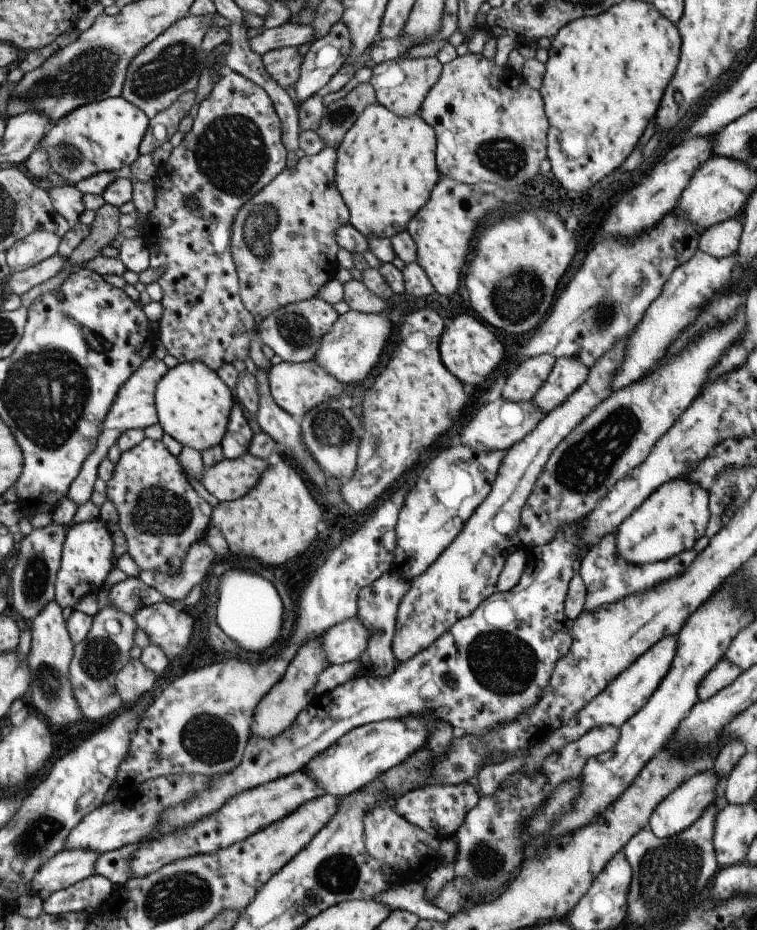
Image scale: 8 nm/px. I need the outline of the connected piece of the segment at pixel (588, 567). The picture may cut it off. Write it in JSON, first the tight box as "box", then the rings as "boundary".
{"box":[576,529,695,611],"boundary":[[[616,529],[601,537],[591,545],[582,556],[579,566],[576,567],[578,575],[584,584],[586,595],[584,598],[584,610],[592,611],[598,606],[609,605],[620,601],[623,597],[633,593],[640,593],[654,584],[677,576],[684,572],[687,565],[695,558],[693,550],[681,551],[675,557],[664,561],[632,565],[626,563],[616,551]]]}

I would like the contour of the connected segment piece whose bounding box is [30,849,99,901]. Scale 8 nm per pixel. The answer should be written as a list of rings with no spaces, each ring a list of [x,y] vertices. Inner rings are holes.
[[[91,849],[59,851],[37,869],[30,882],[33,892],[44,901],[52,892],[93,875],[98,854]]]

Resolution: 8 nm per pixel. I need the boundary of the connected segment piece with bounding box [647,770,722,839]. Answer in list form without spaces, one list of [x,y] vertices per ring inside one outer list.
[[[713,770],[696,774],[682,782],[673,792],[670,792],[658,805],[653,809],[651,816],[648,818],[647,828],[657,838],[673,836],[675,833],[683,832],[699,815],[705,807],[715,802],[717,794],[721,792],[722,785],[719,784],[718,777]]]

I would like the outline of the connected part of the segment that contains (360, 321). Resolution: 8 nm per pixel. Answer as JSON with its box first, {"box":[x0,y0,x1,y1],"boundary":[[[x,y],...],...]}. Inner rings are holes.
{"box":[312,310,391,386],"boundary":[[[348,310],[338,315],[331,330],[321,337],[320,347],[312,361],[315,361],[323,371],[328,372],[328,375],[351,386],[351,382],[361,382],[369,376],[371,368],[379,362],[383,347],[390,344],[391,332],[391,323],[385,312],[360,313]]]}

